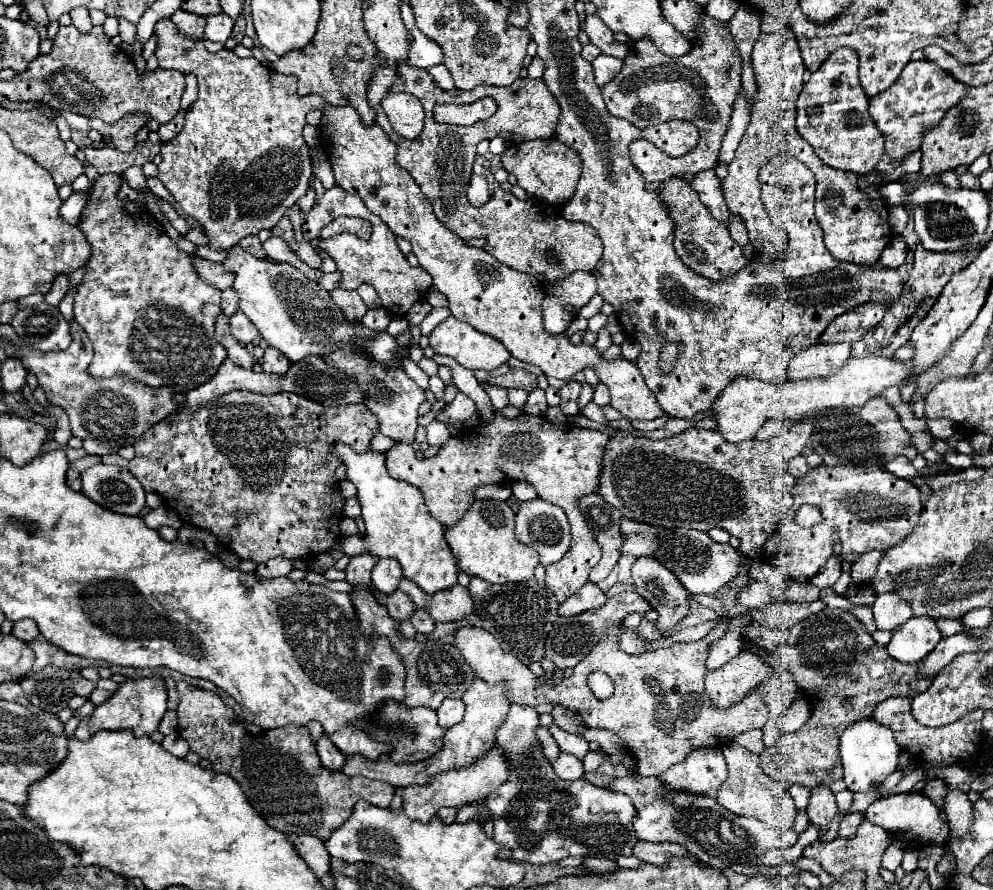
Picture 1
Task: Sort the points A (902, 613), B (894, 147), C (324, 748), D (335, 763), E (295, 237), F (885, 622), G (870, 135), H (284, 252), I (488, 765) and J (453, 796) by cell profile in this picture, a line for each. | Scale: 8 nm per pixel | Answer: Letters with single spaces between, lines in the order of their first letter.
A F
B
C D
E
G
H
I J

